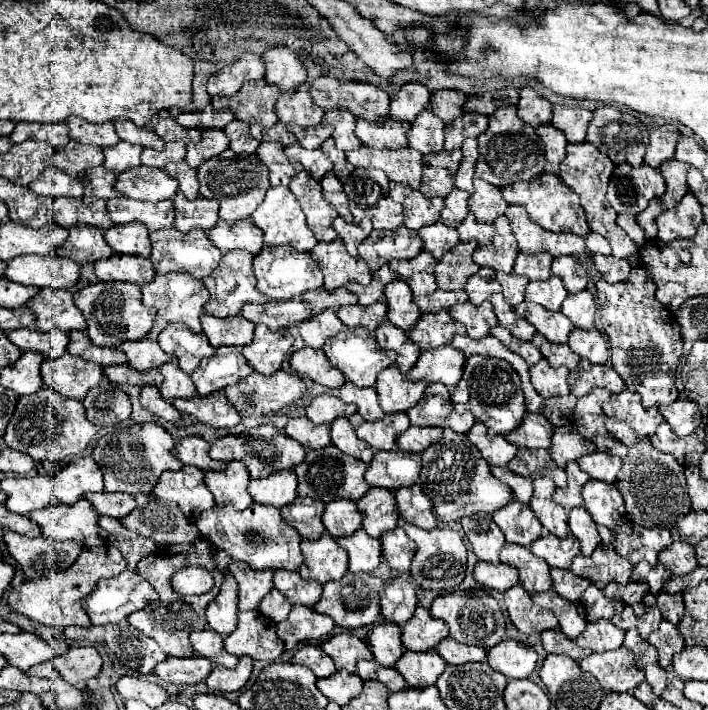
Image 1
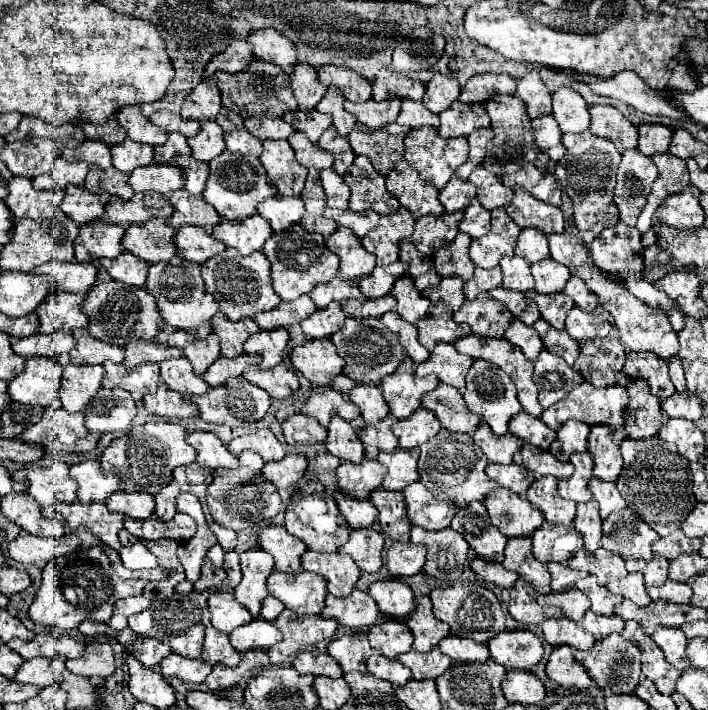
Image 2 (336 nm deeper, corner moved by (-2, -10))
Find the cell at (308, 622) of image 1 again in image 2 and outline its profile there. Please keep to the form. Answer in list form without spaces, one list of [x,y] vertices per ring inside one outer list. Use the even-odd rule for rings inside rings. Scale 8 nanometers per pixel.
[[[284,610],[280,618],[274,620],[274,626],[282,632],[282,642],[268,650],[272,664],[282,664],[290,656],[314,646],[320,640],[332,638],[338,630],[338,622],[322,616],[298,616],[292,610]]]

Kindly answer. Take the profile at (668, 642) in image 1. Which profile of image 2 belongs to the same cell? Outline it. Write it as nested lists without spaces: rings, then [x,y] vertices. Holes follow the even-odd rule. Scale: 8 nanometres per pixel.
[[[666,626],[658,628],[652,634],[652,640],[662,648],[662,652],[666,654],[666,658],[672,666],[676,666],[678,670],[690,668],[690,662],[688,662],[688,656],[686,656],[688,638],[680,628],[666,628]]]

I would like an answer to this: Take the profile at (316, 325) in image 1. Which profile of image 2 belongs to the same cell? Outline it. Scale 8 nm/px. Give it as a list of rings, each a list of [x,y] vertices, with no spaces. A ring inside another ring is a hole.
[[[332,302],[328,308],[324,310],[316,310],[312,316],[308,316],[306,320],[302,320],[302,330],[304,334],[314,340],[314,338],[328,338],[332,336],[336,330],[340,330],[340,326],[344,326],[346,314],[342,310],[340,302]]]

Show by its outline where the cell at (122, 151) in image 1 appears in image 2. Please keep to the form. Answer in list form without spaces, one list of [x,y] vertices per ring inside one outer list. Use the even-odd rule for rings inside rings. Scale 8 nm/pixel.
[[[126,138],[124,142],[110,146],[112,150],[112,162],[122,172],[132,172],[134,168],[148,166],[154,160],[154,150],[148,144],[138,144]]]

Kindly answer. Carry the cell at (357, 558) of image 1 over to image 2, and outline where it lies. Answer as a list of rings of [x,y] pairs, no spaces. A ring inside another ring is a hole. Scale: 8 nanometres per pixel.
[[[362,528],[350,532],[350,538],[340,548],[340,552],[348,554],[362,572],[374,574],[382,566],[382,556],[380,556],[382,548],[384,548],[384,536],[374,528]]]

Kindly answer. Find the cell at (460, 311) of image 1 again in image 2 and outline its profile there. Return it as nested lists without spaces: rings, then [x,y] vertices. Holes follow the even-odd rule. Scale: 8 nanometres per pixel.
[[[478,294],[474,300],[466,300],[460,310],[454,312],[454,322],[470,324],[472,334],[500,338],[512,322],[510,310],[494,300],[490,294]]]

